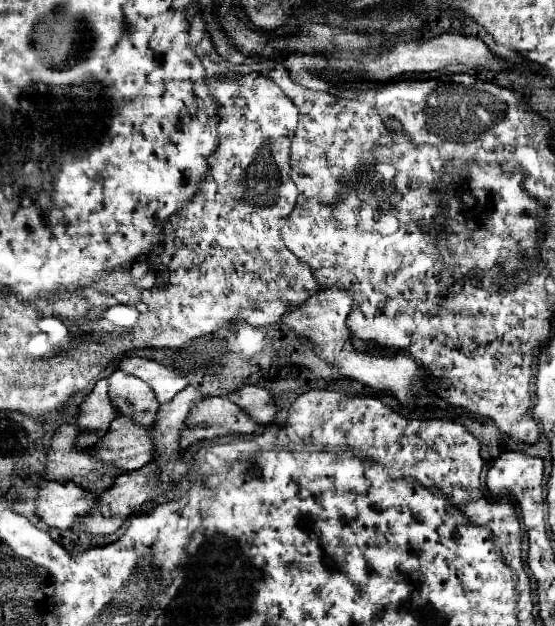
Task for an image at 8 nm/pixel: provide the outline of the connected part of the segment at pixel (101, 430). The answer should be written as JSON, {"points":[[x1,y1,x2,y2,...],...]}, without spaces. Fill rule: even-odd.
{"points":[[99,379,91,391,91,395,81,403,81,413,77,417,77,425,85,431,101,437,111,427,111,421,117,417,117,409,111,403,107,393,107,379]]}

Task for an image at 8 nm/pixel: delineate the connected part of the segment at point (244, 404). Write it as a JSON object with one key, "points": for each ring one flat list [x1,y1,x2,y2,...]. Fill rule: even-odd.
{"points":[[245,385,229,395,233,403,237,403,241,409,247,409,255,421,267,425,275,421,275,395,259,385]]}

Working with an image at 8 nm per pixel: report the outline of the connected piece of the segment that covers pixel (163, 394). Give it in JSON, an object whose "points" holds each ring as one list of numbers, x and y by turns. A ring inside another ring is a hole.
{"points":[[137,355,123,357,119,361,119,369,149,383,153,387,159,403,171,401,181,389,185,389,189,385,185,375,179,375,171,367,165,367,163,363,157,363,147,357,137,357]]}

